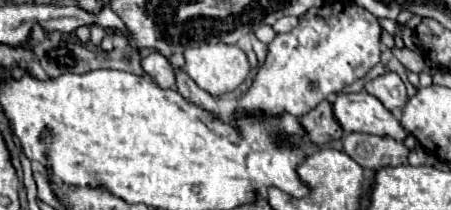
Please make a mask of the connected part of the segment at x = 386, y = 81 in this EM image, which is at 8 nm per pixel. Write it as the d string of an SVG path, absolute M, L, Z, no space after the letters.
M389 72L383 74L381 78L375 78L371 82L365 84L365 90L369 94L373 94L387 110L395 110L395 108L403 108L407 104L407 92L405 92L405 84L403 80Z

